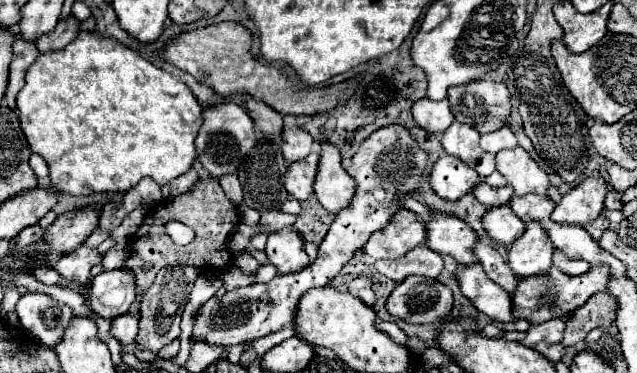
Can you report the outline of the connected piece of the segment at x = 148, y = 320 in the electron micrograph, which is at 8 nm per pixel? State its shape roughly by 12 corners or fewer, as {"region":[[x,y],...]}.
{"region":[[169,264],[141,298],[135,344],[159,352],[181,334],[197,268]]}

